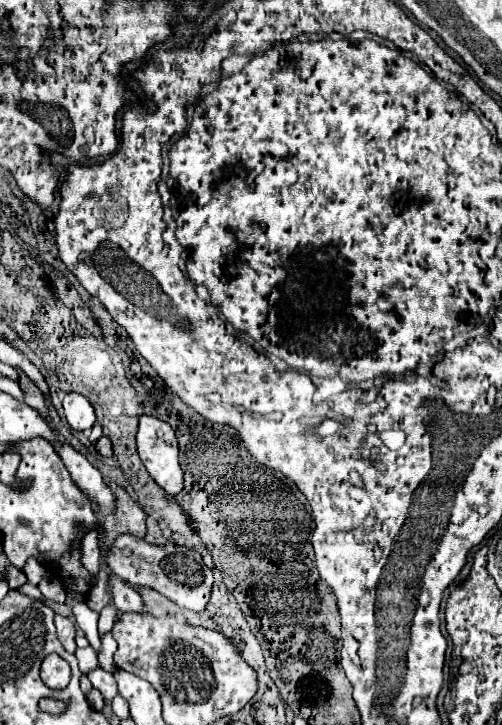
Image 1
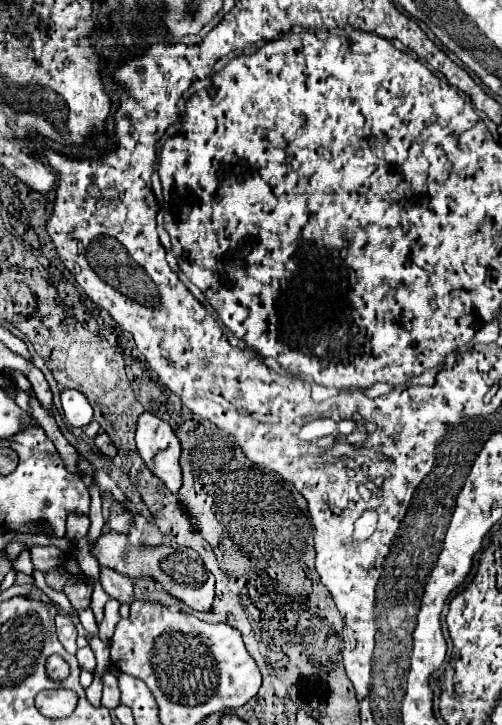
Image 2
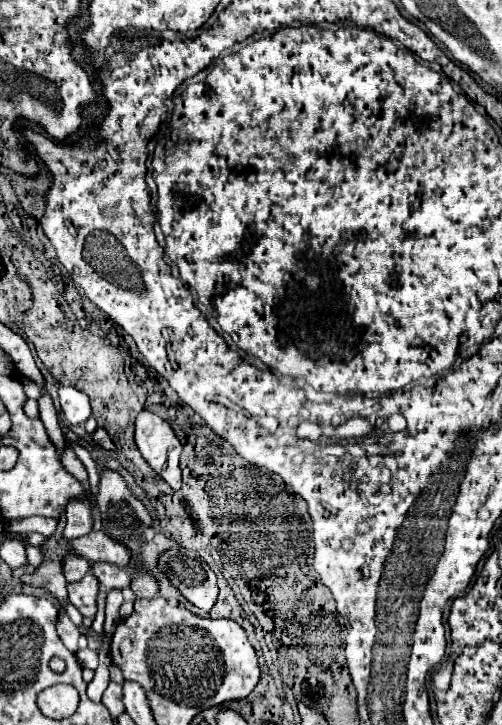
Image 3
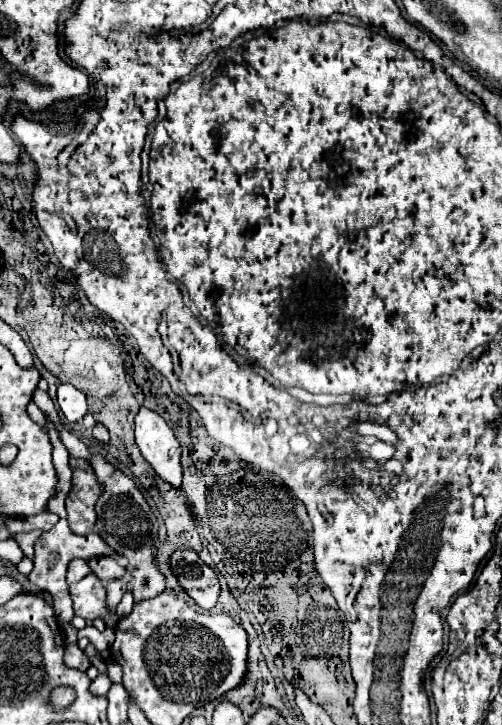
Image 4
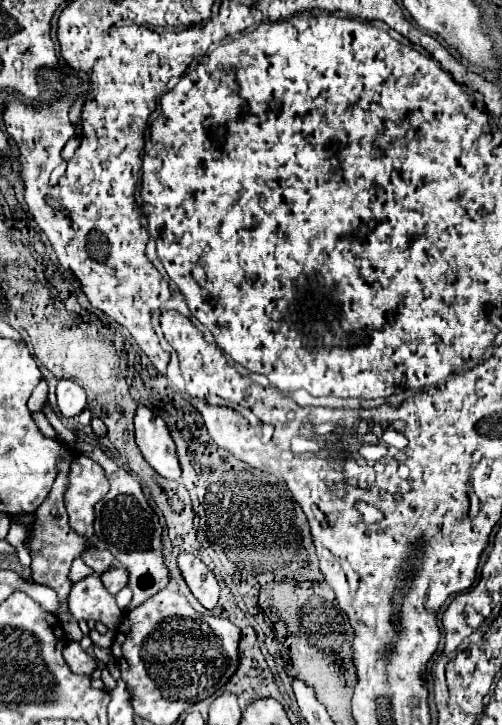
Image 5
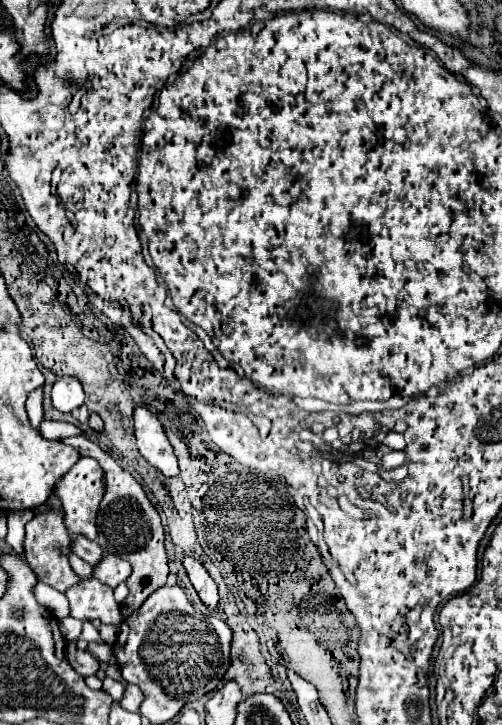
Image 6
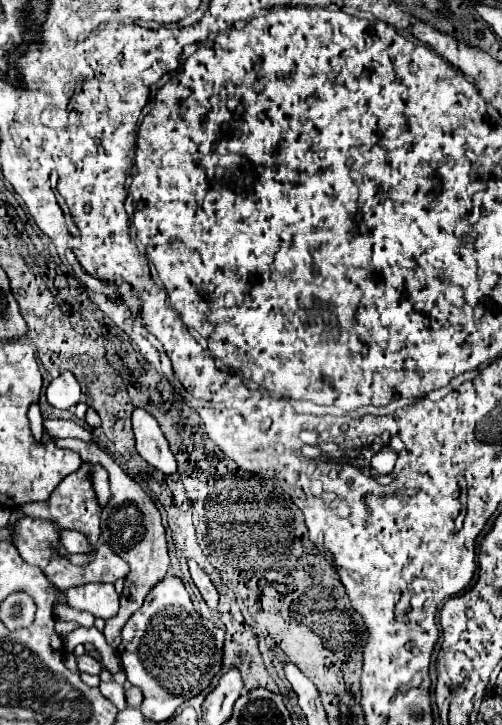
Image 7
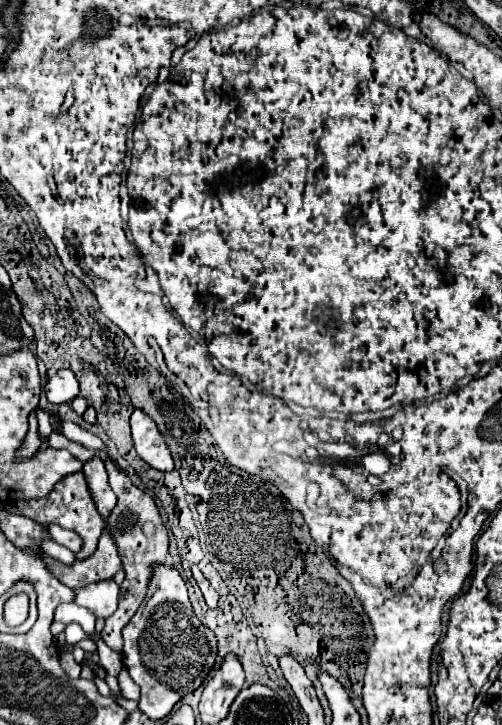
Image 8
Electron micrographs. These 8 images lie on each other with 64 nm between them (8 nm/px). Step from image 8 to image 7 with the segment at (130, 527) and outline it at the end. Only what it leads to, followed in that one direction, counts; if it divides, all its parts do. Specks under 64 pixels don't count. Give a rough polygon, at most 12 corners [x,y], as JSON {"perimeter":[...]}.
{"perimeter":[[54,440],[110,474],[112,498],[100,540],[130,564],[120,612],[104,626],[122,626],[170,566],[160,512],[96,444]]}

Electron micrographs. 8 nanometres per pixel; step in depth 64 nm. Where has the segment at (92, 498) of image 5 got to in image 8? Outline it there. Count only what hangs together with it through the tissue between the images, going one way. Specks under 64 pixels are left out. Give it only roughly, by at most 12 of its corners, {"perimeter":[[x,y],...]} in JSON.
{"perimeter":[[82,472],[54,486],[48,498],[6,504],[40,524],[78,532],[94,554],[104,528]]}

